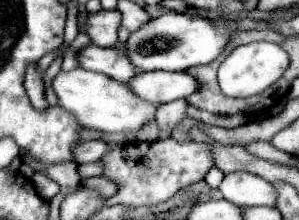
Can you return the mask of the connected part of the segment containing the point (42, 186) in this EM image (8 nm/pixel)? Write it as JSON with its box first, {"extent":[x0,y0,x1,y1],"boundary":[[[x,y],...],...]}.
{"extent":[31,172,58,201],"boundary":[[[36,172],[31,180],[37,193],[40,197],[44,197],[46,201],[50,201],[58,193],[58,185],[52,179],[48,179],[43,173]]]}

